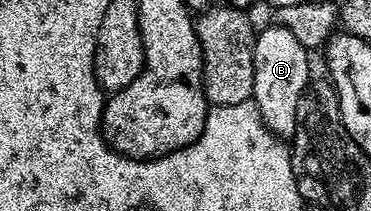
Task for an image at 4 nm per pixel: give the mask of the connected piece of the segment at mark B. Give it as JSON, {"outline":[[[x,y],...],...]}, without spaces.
{"outline":[[[269,26],[254,37],[254,78],[252,99],[260,110],[261,120],[271,133],[282,140],[294,137],[296,107],[309,87],[311,53],[296,42],[288,30]]]}

